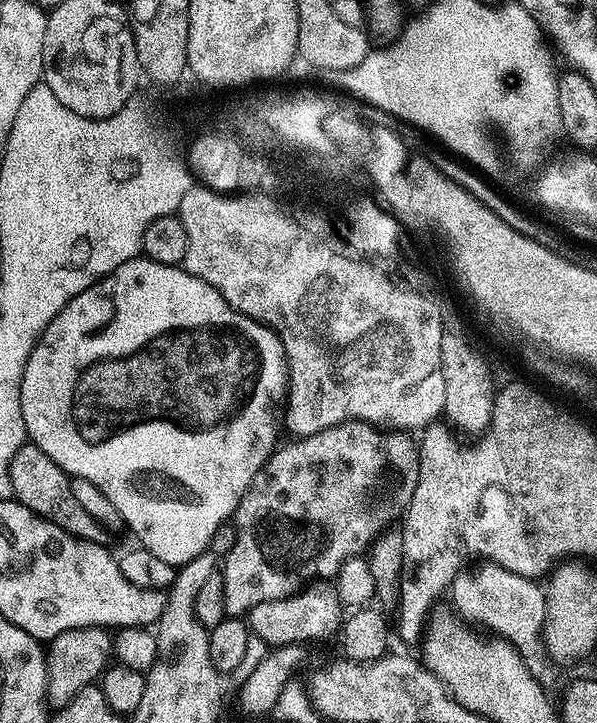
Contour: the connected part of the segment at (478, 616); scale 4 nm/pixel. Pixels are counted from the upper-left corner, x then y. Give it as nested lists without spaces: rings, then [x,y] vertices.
[[[480,562],[457,574],[450,597],[457,614],[469,620],[464,622],[477,624],[472,625],[477,629],[489,628],[493,637],[512,645],[533,676],[545,678],[553,668],[544,645],[544,619],[548,613],[548,601],[545,589],[536,584],[539,583],[535,579],[519,576],[497,564]]]

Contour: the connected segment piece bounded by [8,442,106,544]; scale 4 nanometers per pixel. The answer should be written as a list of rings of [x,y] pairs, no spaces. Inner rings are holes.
[[[26,442],[18,450],[8,467],[12,482],[12,496],[22,506],[26,506],[34,514],[54,522],[66,534],[77,536],[80,540],[89,540],[94,544],[104,544],[105,525],[100,521],[90,518],[88,511],[74,498],[70,491],[70,477],[63,472],[37,444]]]

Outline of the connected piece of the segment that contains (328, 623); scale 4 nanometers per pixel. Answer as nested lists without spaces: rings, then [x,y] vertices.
[[[327,579],[315,581],[307,585],[306,590],[301,590],[294,596],[287,596],[281,600],[271,600],[262,602],[258,606],[248,608],[246,614],[246,623],[253,635],[264,640],[265,645],[279,646],[281,644],[299,644],[307,645],[307,640],[318,640],[322,636],[328,636],[337,631],[342,624],[342,605],[339,598],[336,597],[336,585]]]

